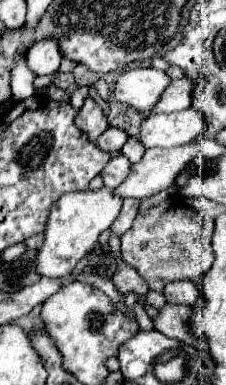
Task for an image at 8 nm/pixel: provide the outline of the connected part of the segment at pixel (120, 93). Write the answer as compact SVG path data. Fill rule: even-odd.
M152 67L126 69L114 79L112 95L116 101L126 103L136 111L150 109L150 105L158 101L158 97L162 95L162 89L166 89L168 83L170 79L164 71L158 71Z

